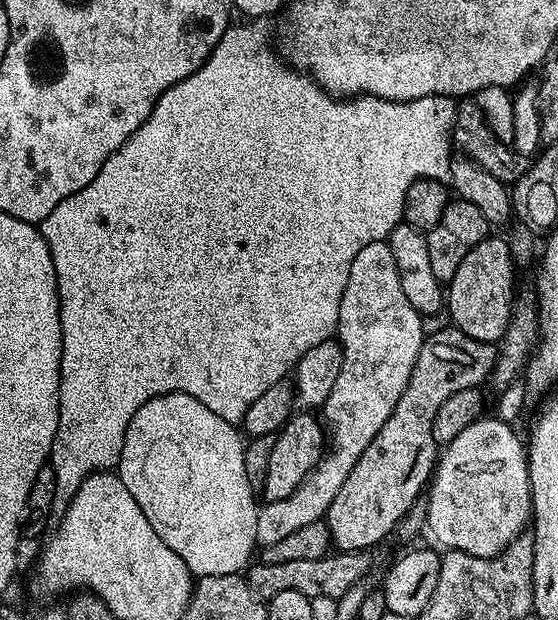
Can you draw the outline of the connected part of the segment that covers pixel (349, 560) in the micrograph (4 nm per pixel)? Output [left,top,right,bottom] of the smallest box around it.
[246,551,372,602]

